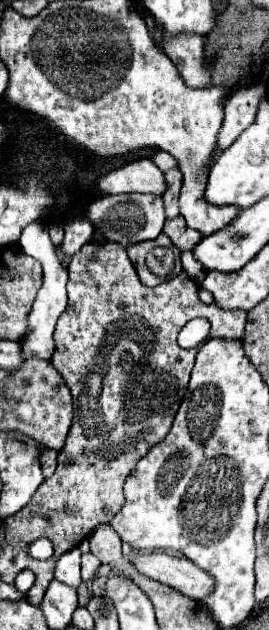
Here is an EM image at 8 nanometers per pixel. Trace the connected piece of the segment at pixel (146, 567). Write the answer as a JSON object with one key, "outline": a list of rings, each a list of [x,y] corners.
{"outline":[[[130,552],[128,558],[140,574],[168,584],[194,600],[204,600],[206,594],[214,590],[214,578],[210,578],[210,574],[206,574],[202,568],[194,566],[194,562],[188,558],[174,558],[164,552]]]}

